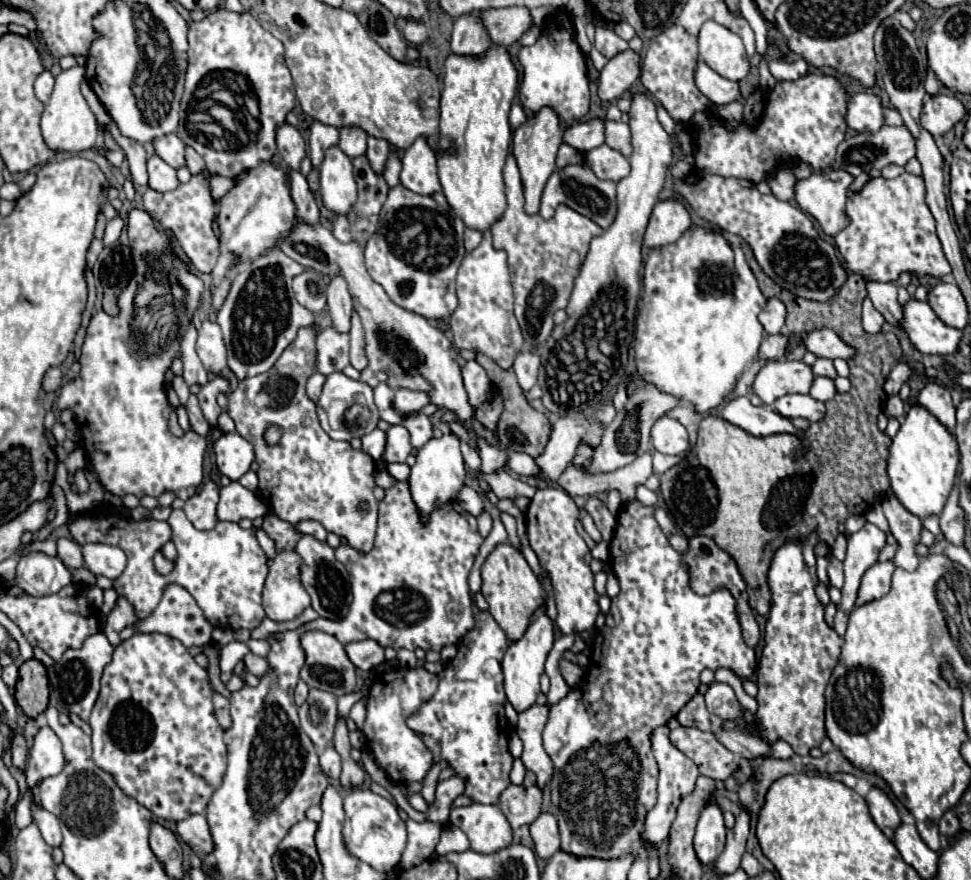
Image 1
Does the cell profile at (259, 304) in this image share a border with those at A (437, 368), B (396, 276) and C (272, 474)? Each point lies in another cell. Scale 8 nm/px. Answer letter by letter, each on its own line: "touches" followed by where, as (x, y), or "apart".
A: touches (291, 258)
B: apart
C: touches (280, 355)

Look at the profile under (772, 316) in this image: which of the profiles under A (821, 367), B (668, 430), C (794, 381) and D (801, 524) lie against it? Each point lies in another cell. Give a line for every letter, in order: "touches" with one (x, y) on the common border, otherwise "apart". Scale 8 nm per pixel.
A: apart
B: apart
C: apart
D: touches (785, 309)

